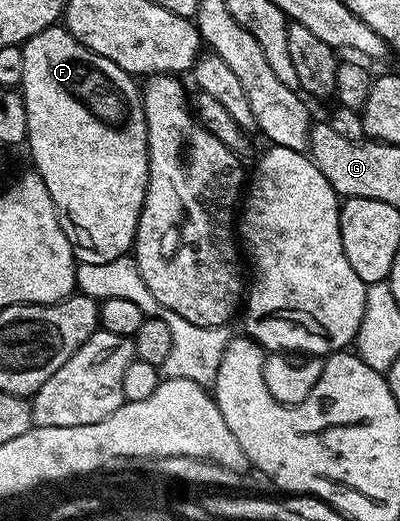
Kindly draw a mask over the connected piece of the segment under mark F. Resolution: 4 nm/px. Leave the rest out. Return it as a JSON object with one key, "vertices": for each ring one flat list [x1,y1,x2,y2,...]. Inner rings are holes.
{"vertices":[[53,26,34,34,24,41,22,49,22,95,28,123,26,148,32,151,32,160,36,163,34,170,42,182,46,182,46,190,50,190,50,202,54,202,56,217,62,226,62,234,66,234,70,242,72,255,81,264,114,262,120,256,129,255,136,243,138,218,142,214,148,185,148,131,137,81,126,70,110,62,110,58,102,58,102,54,94,54,94,50,82,46,82,42,63,26],[66,110,70,116,80,116,80,124,70,120,70,126,80,132,84,130,84,140,88,140,92,152,66,152]]}

